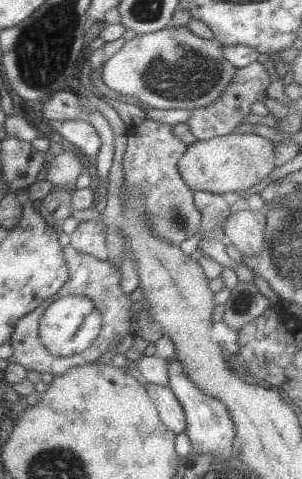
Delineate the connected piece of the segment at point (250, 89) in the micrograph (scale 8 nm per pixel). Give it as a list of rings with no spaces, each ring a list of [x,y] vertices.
[[[257,61],[237,69],[233,78],[231,78],[231,83],[227,84],[219,98],[213,100],[213,104],[209,106],[191,109],[189,118],[183,123],[188,126],[191,134],[199,141],[231,133],[237,125],[241,124],[240,120],[242,118],[251,115],[251,103],[260,100],[259,96],[269,85],[270,81],[267,73],[267,67]]]

